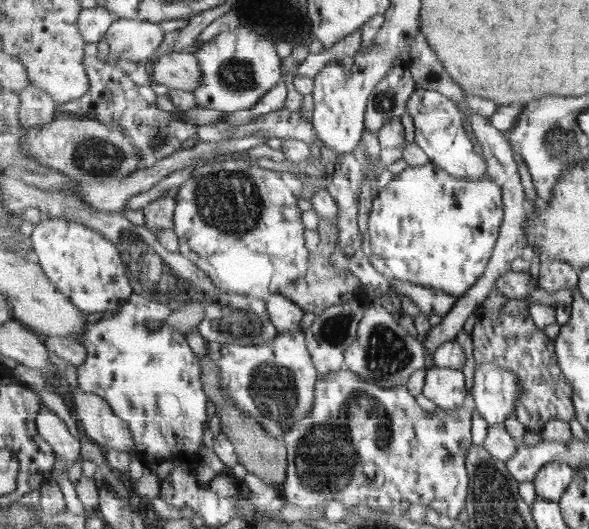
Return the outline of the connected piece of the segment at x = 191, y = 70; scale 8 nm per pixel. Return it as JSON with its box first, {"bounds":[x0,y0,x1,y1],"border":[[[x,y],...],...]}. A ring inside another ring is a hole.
{"bounds":[149,53,201,92],"border":[[[194,53],[160,56],[149,65],[153,83],[163,84],[168,89],[180,88],[194,92],[201,85],[200,63]]]}

